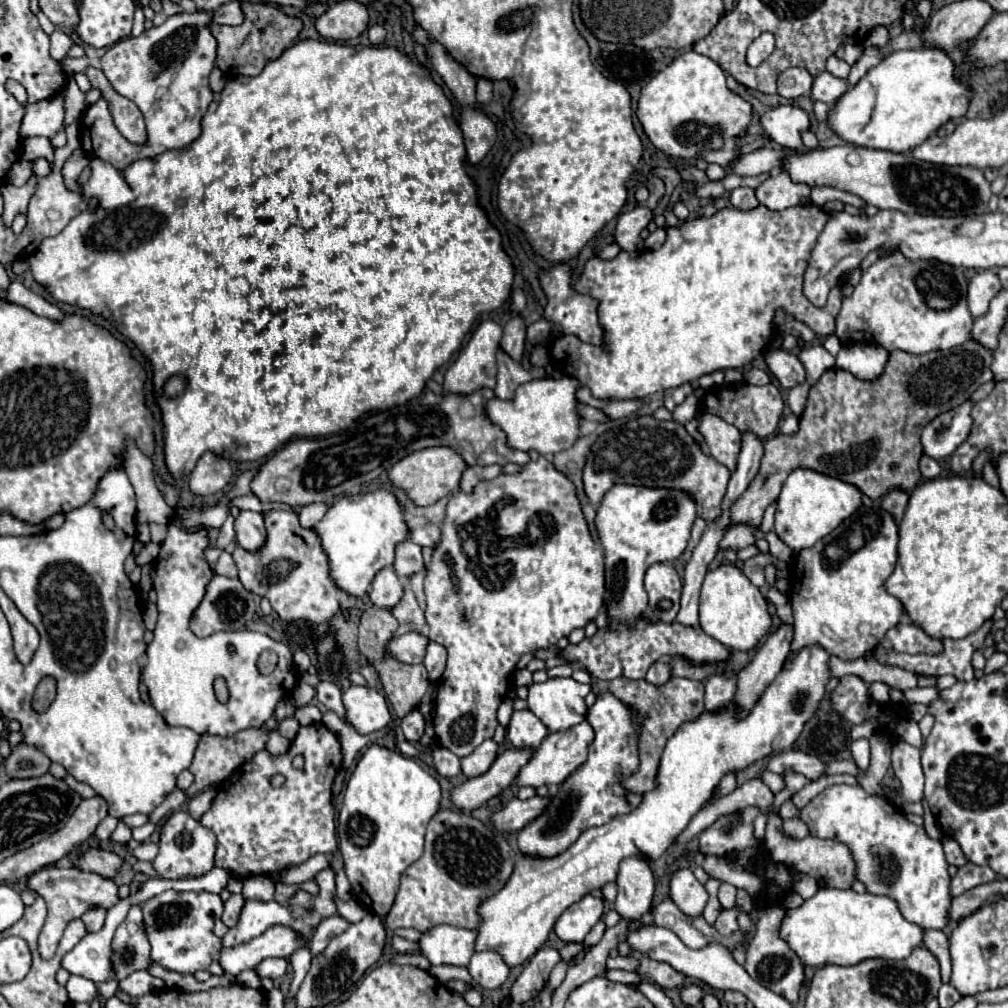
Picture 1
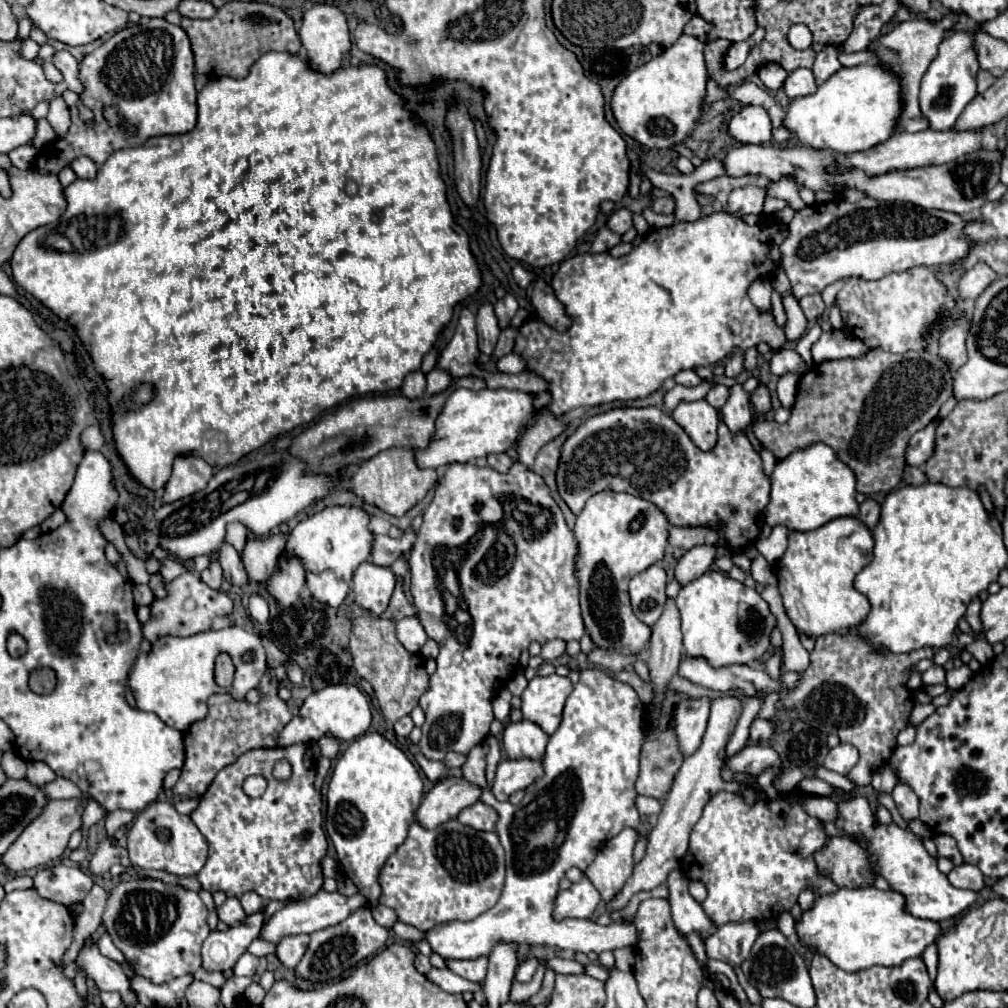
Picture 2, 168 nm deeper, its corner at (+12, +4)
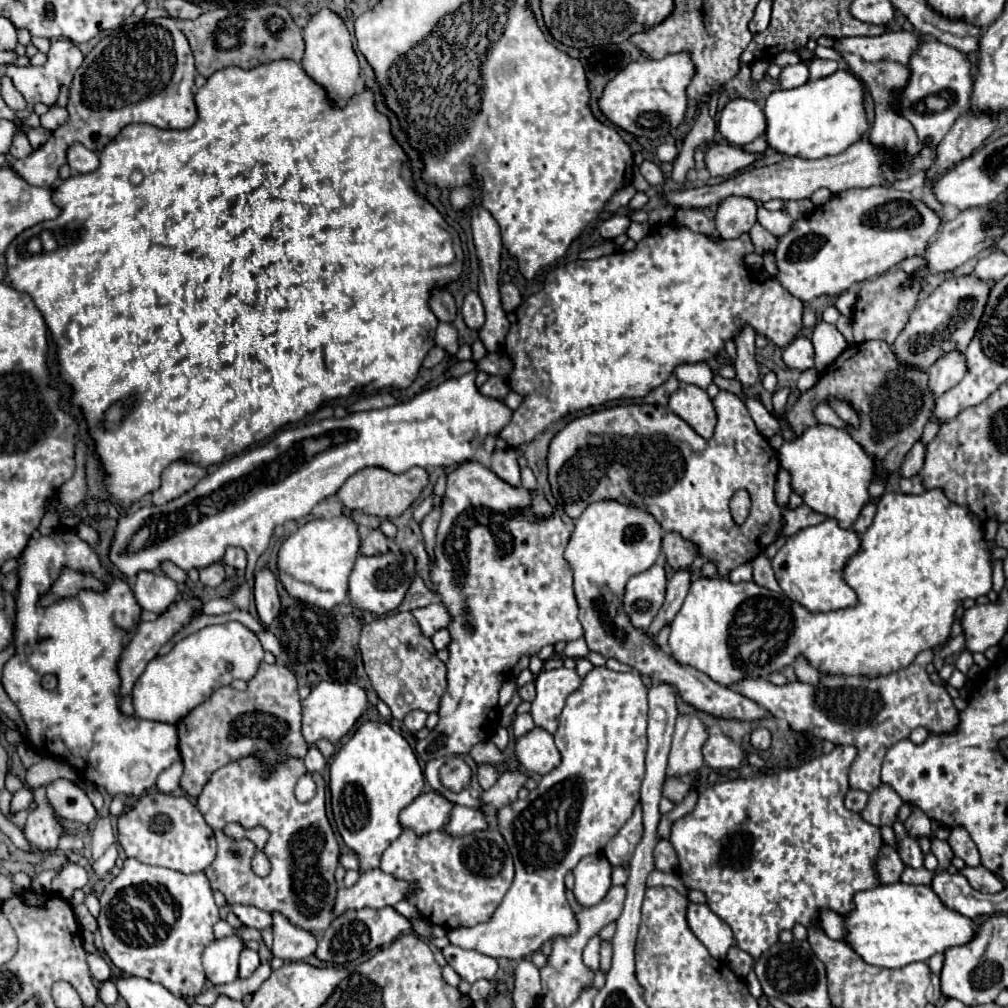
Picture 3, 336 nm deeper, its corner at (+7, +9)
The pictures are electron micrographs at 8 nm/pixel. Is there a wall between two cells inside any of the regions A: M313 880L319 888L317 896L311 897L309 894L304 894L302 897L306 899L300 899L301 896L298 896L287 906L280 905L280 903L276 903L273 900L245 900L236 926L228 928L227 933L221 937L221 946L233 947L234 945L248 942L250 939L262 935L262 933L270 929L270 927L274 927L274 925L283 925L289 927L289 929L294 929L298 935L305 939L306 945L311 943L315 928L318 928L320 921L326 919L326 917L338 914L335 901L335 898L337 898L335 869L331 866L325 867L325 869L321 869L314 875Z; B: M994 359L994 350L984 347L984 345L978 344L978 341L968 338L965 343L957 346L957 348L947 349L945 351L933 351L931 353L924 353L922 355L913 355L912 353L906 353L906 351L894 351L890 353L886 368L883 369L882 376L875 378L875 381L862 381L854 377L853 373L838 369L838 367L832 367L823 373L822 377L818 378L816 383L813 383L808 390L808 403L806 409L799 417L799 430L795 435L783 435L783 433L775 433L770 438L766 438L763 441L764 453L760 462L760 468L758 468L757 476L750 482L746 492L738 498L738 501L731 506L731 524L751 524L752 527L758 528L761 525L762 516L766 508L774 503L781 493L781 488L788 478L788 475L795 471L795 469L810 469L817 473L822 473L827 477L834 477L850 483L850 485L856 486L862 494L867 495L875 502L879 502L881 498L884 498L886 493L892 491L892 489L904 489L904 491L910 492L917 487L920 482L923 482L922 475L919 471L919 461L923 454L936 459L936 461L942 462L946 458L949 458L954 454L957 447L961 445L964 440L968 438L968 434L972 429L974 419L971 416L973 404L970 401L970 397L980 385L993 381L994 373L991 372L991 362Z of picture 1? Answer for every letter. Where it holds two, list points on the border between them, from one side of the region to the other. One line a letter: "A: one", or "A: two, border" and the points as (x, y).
A: one
B: two, border (968, 400), (964, 400), (956, 406), (940, 412), (921, 431), (920, 442), (924, 453)

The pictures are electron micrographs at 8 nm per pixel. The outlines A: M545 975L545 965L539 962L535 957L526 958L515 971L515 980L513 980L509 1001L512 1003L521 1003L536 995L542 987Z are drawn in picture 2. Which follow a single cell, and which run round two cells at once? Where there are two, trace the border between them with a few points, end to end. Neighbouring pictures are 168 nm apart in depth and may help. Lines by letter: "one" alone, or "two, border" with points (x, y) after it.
A: two, border (541, 962), (530, 980), (527, 982), (515, 981)

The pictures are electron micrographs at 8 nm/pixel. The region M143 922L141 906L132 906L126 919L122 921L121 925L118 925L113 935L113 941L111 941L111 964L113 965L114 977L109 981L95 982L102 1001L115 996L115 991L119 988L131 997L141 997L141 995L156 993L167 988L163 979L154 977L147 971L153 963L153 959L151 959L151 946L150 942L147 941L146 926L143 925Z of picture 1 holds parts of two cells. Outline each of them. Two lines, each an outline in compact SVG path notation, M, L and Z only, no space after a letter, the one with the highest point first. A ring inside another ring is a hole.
M132 906L118 925L111 941L111 964L114 977L105 982L95 982L102 1001L115 996L120 981L129 977L134 971L148 970L153 963L151 946L147 941L146 926L141 906Z
M141 970L134 971L129 977L120 981L118 988L131 995L131 997L141 997L141 995L147 995L148 993L162 991L167 988L167 985L163 979L154 977L147 970Z

